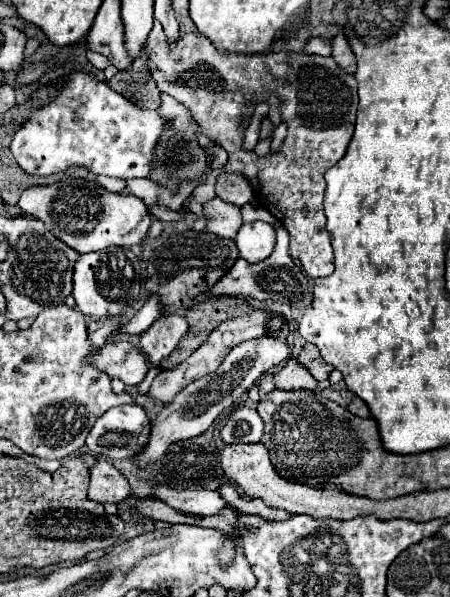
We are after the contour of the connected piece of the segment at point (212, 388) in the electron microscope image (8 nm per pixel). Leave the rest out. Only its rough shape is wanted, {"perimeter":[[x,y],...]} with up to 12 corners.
{"perimeter":[[271,335],[233,347],[151,421],[143,469],[205,433],[263,373],[293,355]]}

